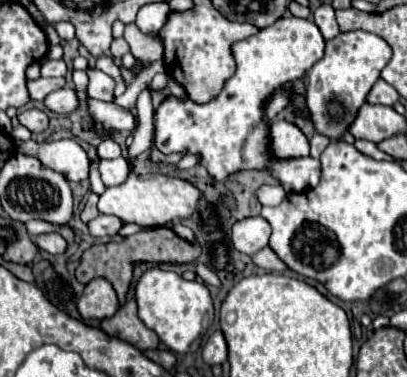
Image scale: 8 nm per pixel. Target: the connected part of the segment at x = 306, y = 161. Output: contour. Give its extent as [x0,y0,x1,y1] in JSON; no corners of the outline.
[154,16,326,194]

